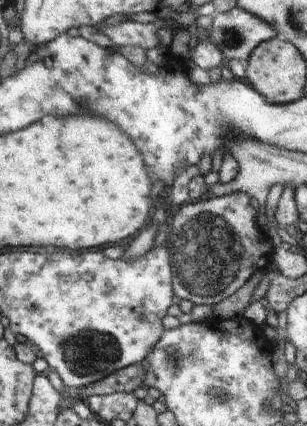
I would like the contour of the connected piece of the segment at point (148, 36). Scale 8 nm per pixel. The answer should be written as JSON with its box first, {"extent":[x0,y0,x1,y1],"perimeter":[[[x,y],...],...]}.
{"extent":[99,20,163,49],"perimeter":[[[127,20],[118,25],[100,25],[99,31],[112,40],[114,46],[132,45],[148,49],[159,46],[158,31],[163,26],[158,23],[139,23]]]}

